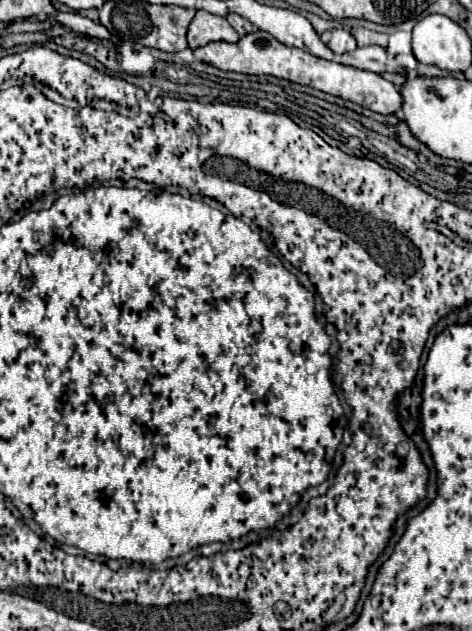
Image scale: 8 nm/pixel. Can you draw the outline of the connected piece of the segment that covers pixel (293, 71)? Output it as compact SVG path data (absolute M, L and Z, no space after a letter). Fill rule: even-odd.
M253 31L249 35L243 35L237 43L227 43L227 41L207 43L195 49L193 55L195 59L215 65L217 69L223 69L223 71L237 71L237 73L247 73L247 75L273 75L273 77L287 79L293 83L309 85L323 93L349 99L381 115L393 115L397 109L403 107L403 95L399 95L399 89L391 81L383 79L381 75L371 73L371 71L361 71L355 67L347 67L347 65L339 65L339 63L331 63L307 51L301 51L297 47L287 47L265 31Z

